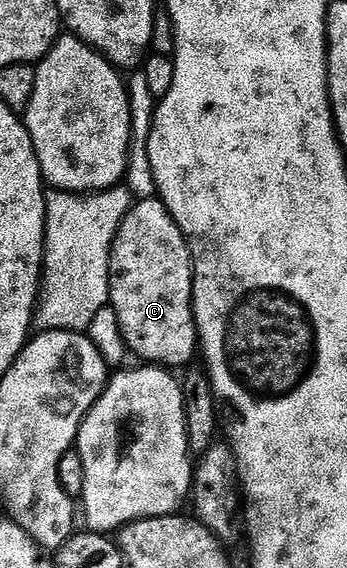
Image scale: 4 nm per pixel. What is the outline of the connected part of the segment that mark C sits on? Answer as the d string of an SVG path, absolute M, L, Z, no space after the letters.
M161 198L153 200L140 200L131 207L130 213L122 220L120 230L114 239L114 249L110 251L110 303L119 318L119 326L122 328L122 336L127 349L138 356L143 356L143 361L153 362L158 366L174 366L170 364L182 364L186 366L195 359L194 350L199 347L198 330L194 323L194 261L190 251L189 243L182 232L176 226L172 214L166 209L166 203Z

